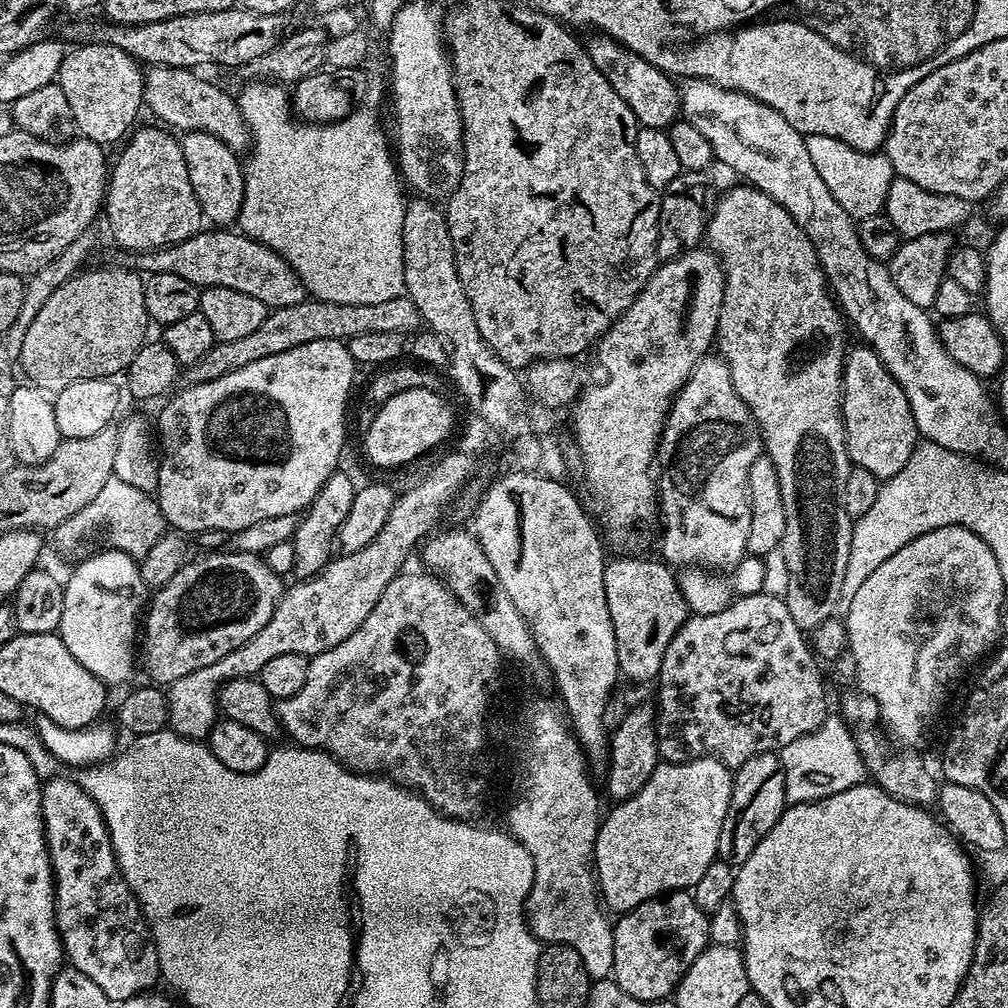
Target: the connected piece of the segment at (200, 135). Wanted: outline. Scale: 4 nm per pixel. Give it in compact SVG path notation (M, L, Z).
M185 132L180 140L180 149L186 158L190 174L190 186L200 199L200 210L205 221L212 226L228 226L237 219L240 203L244 197L244 170L242 160L237 153L231 152L214 134L205 132Z

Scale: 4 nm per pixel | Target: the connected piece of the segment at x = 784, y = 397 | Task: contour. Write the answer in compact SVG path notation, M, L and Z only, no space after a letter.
M744 182L737 183L737 185L737 188L730 189L721 200L719 197L715 201L712 215L708 217L706 244L711 251L716 253L720 267L724 269L724 304L720 307L720 325L716 327L715 343L718 345L719 355L723 356L724 361L728 363L728 369L734 382L734 390L742 398L742 402L752 412L752 416L760 426L763 451L773 460L777 470L778 482L781 486L781 498L787 516L787 536L778 547L784 559L784 571L786 573L786 587L782 599L785 606L790 610L790 618L794 618L794 622L801 630L808 630L808 628L815 630L823 620L829 619L830 616L830 612L820 608L820 603L823 602L824 595L828 592L828 583L832 580L832 508L834 512L834 493L838 488L838 477L846 464L844 422L840 419L842 367L846 355L845 345L840 345L841 317L834 307L833 297L827 291L824 293L812 288L812 280L821 279L822 276L820 259L816 256L810 238L800 228L798 222L794 222L792 215L783 206L776 204L774 198L770 198L766 193L760 192L757 188L753 188Z

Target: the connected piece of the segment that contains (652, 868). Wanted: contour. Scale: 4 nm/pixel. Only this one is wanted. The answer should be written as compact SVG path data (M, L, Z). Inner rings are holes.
M700 754L681 764L660 762L657 763L654 774L650 774L650 778L646 784L636 794L631 796L629 800L619 801L615 806L612 806L616 808L610 809L609 812L607 809L606 815L601 819L600 829L596 831L594 875L598 881L599 895L609 909L612 907L616 911L616 914L631 912L633 908L638 907L640 904L645 904L647 900L653 900L656 896L663 896L677 890L691 889L692 885L698 882L698 878L702 878L702 873L706 870L706 866L710 866L710 862L717 859L718 834L722 834L722 822L726 818L726 810L730 806L733 775L733 769L729 768L727 764L723 764L721 760L716 759L711 754Z

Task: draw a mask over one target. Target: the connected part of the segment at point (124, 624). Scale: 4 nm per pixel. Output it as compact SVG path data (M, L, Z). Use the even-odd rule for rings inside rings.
M117 550L86 557L64 584L58 635L66 650L105 685L120 684L132 672L132 651L138 648L138 625L146 608L144 592L139 563Z

